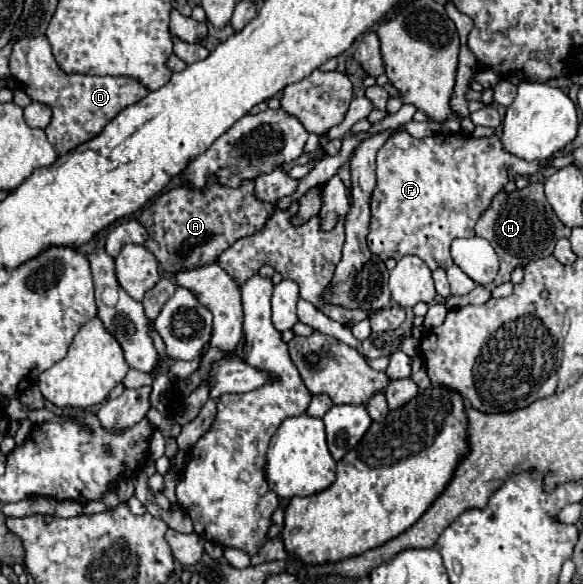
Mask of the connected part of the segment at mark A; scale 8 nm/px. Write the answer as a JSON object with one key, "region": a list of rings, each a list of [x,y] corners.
{"region":[[[208,176],[206,188],[178,186],[158,196],[152,206],[142,210],[138,222],[150,236],[144,242],[144,248],[156,256],[166,272],[178,274],[218,262],[218,256],[238,238],[260,232],[274,214],[272,208],[270,202],[256,198],[254,180],[242,180],[238,188],[230,188],[222,186],[216,176]]]}

